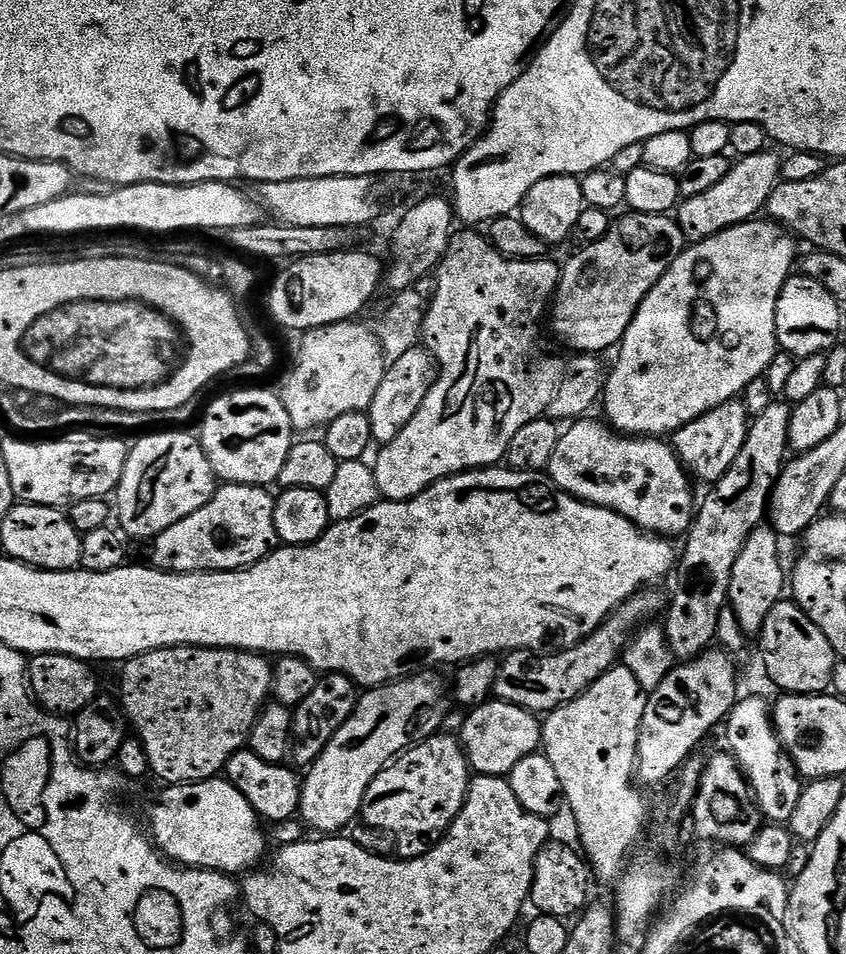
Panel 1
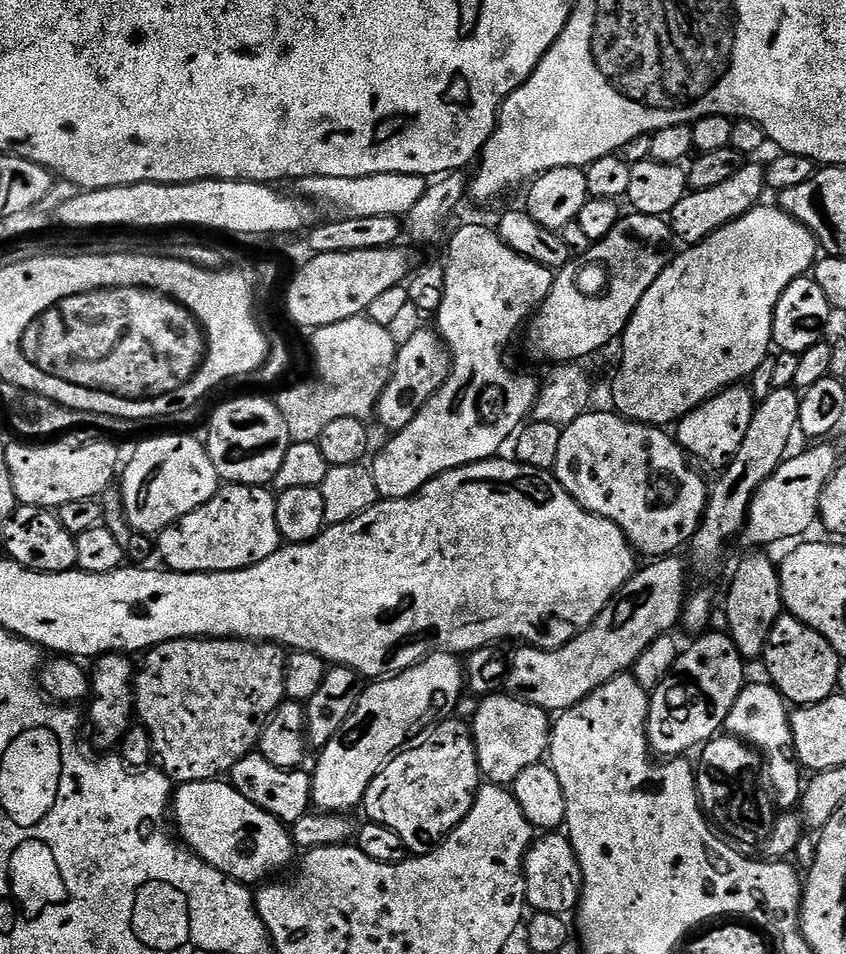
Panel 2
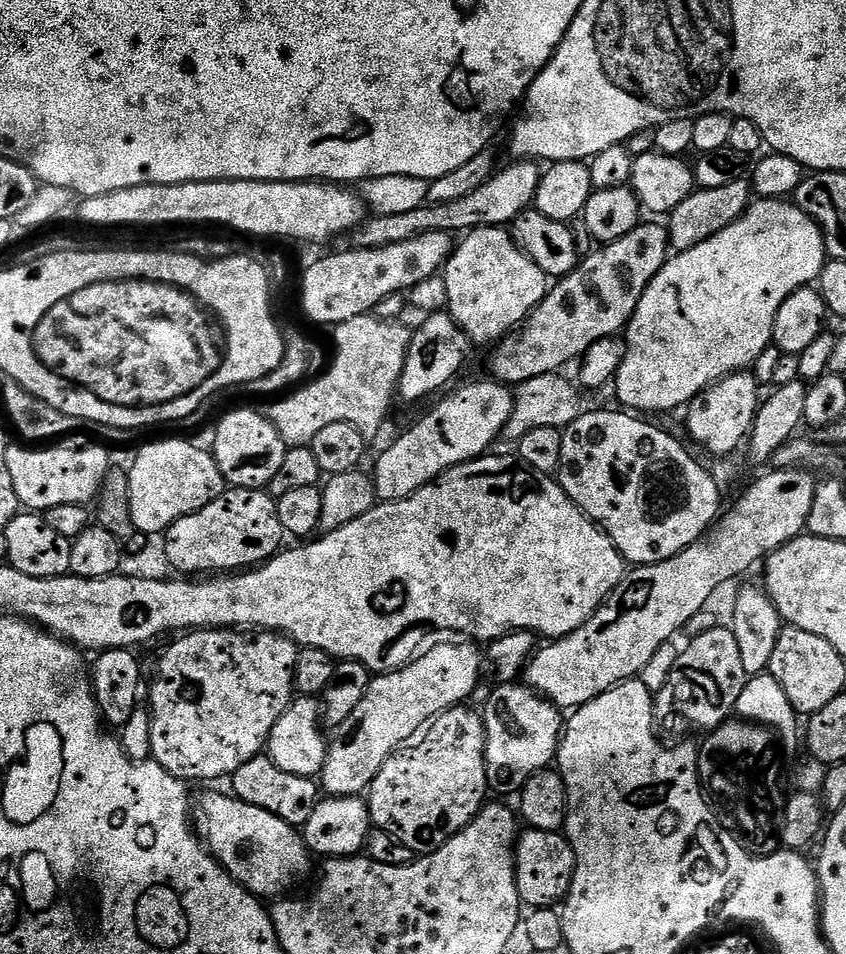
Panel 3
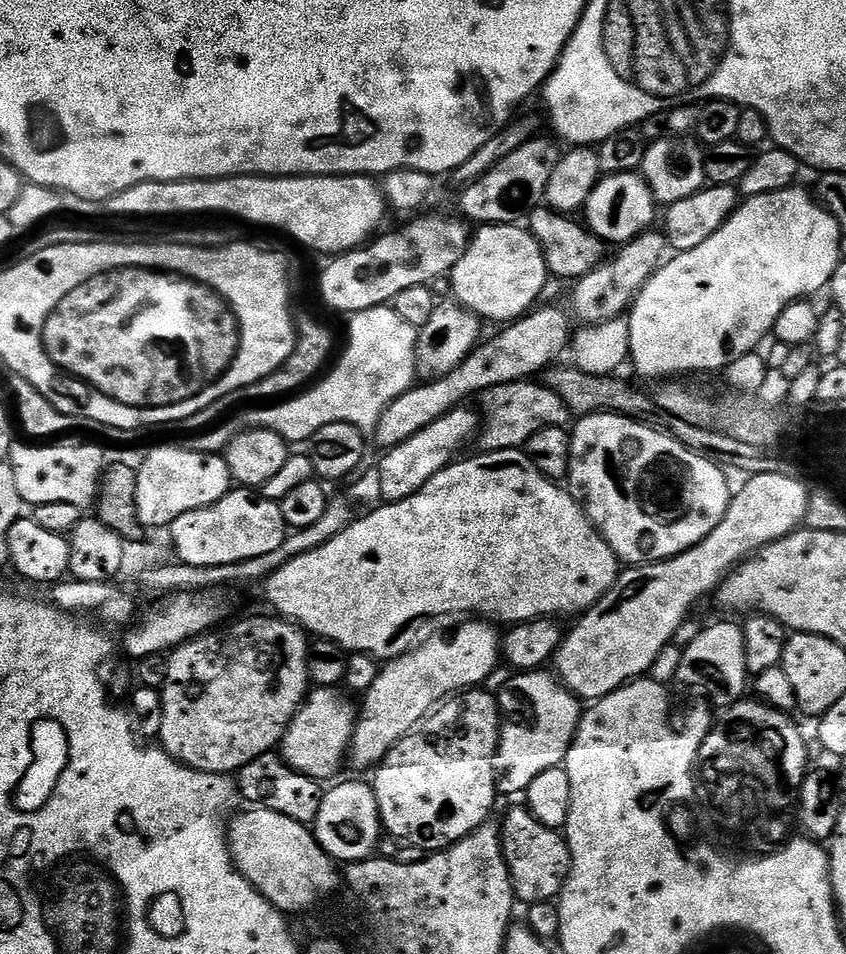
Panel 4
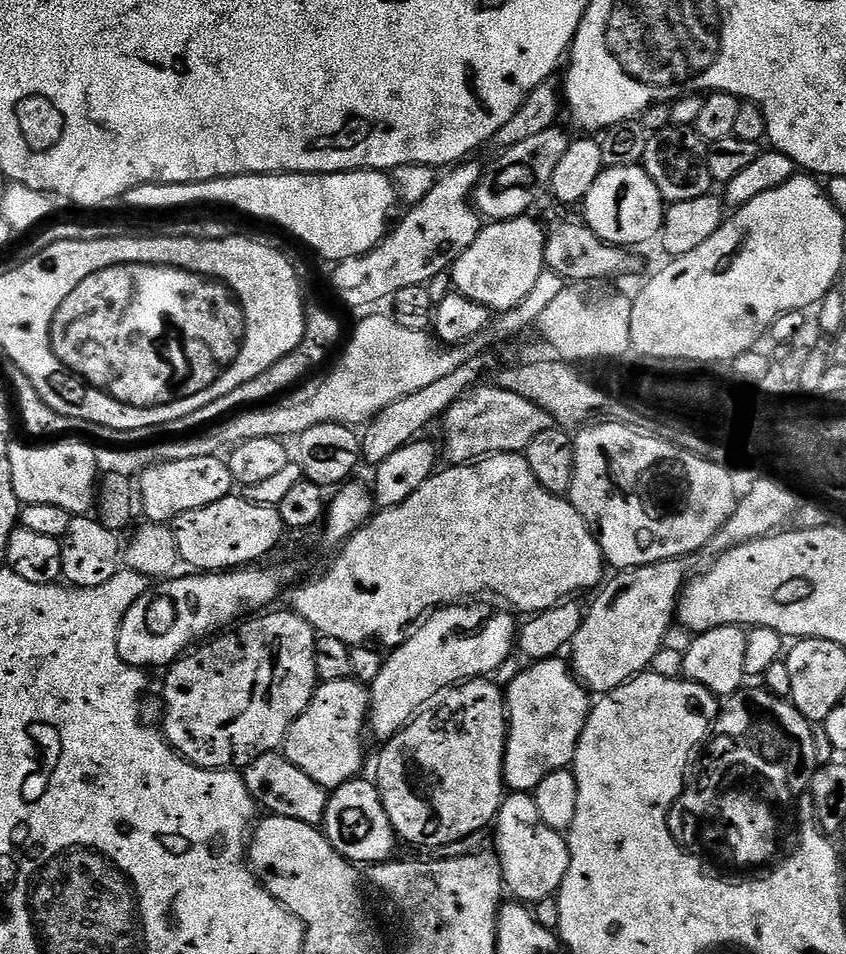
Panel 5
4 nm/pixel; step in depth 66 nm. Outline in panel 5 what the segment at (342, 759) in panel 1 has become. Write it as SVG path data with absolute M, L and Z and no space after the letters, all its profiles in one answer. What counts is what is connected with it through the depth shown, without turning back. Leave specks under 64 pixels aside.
M461 602L435 609L406 642L387 653L378 678L370 685L368 702L367 727L380 742L398 734L438 693L465 680L491 677L513 655L518 635L517 617L508 610L492 612L490 605L480 603L484 602Z

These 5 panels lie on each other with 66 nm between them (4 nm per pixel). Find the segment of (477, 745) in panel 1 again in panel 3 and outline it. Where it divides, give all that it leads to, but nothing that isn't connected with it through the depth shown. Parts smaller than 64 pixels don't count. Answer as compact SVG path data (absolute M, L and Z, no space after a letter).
M520 682L493 687L490 702L482 705L482 715L486 730L484 757L488 787L493 793L519 793L535 772L545 771L555 761L565 717L552 701Z

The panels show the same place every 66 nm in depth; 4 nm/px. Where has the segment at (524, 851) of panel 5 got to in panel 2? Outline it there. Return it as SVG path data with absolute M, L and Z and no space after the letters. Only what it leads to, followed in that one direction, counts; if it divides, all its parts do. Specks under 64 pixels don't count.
M540 834L533 839L528 853L524 855L524 881L526 904L532 912L564 916L577 911L584 879L574 846L568 841L567 835Z

